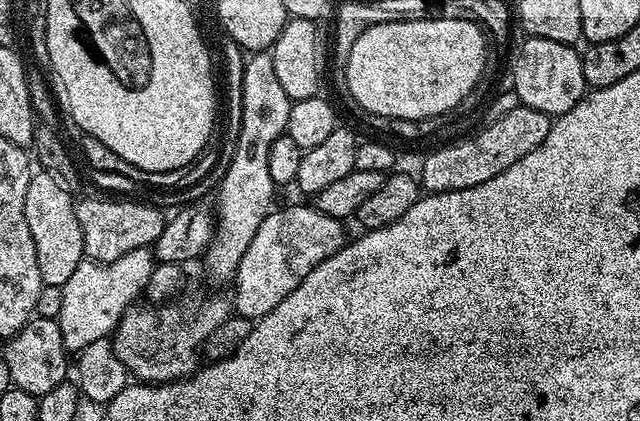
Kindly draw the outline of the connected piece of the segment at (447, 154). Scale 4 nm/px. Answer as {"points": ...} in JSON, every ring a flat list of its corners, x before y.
{"points":[[520,106,510,110,504,117,492,119,488,128,480,130,476,136,468,140,459,140,448,148,439,148,431,152,423,160,423,176,421,184,428,193,452,192,453,190,465,190,473,186,481,186,481,182,489,182,489,178,497,178,513,162,525,158,541,142,545,142,545,134,549,134,553,120,541,110,533,110]]}

